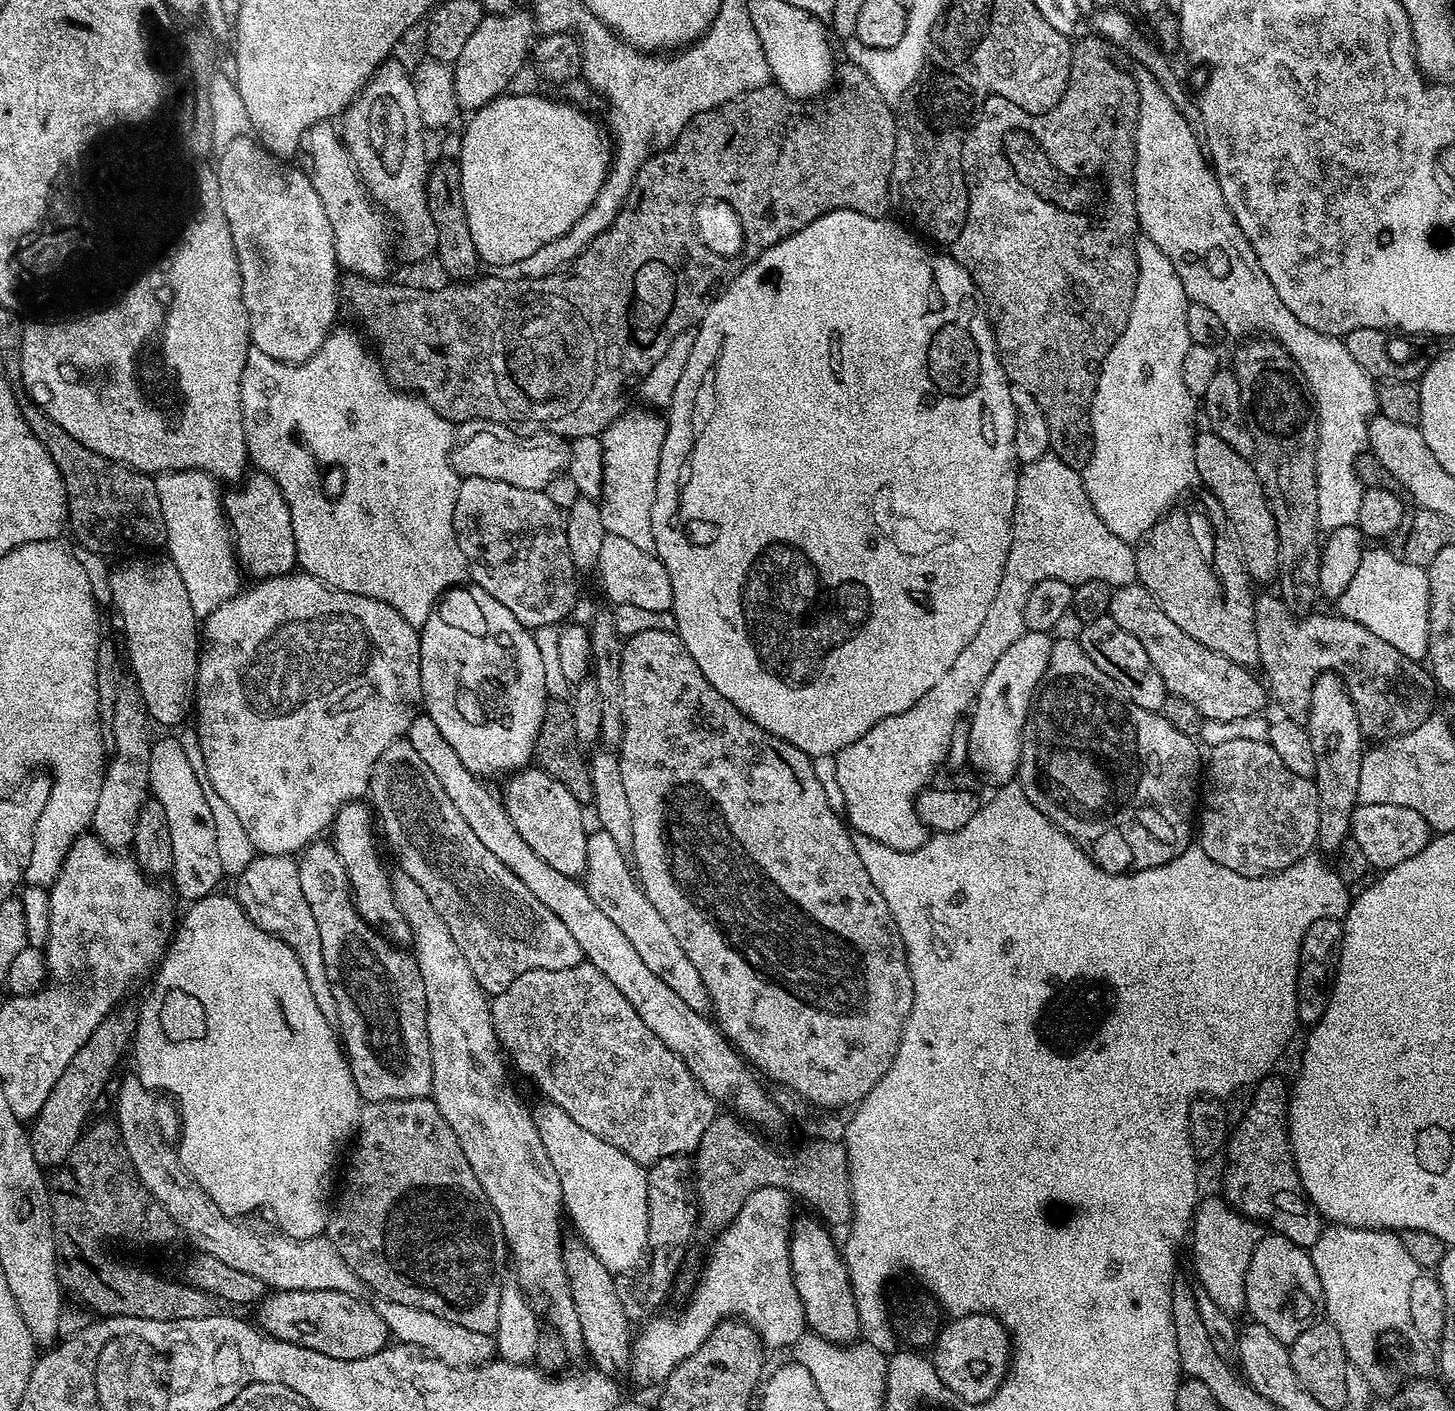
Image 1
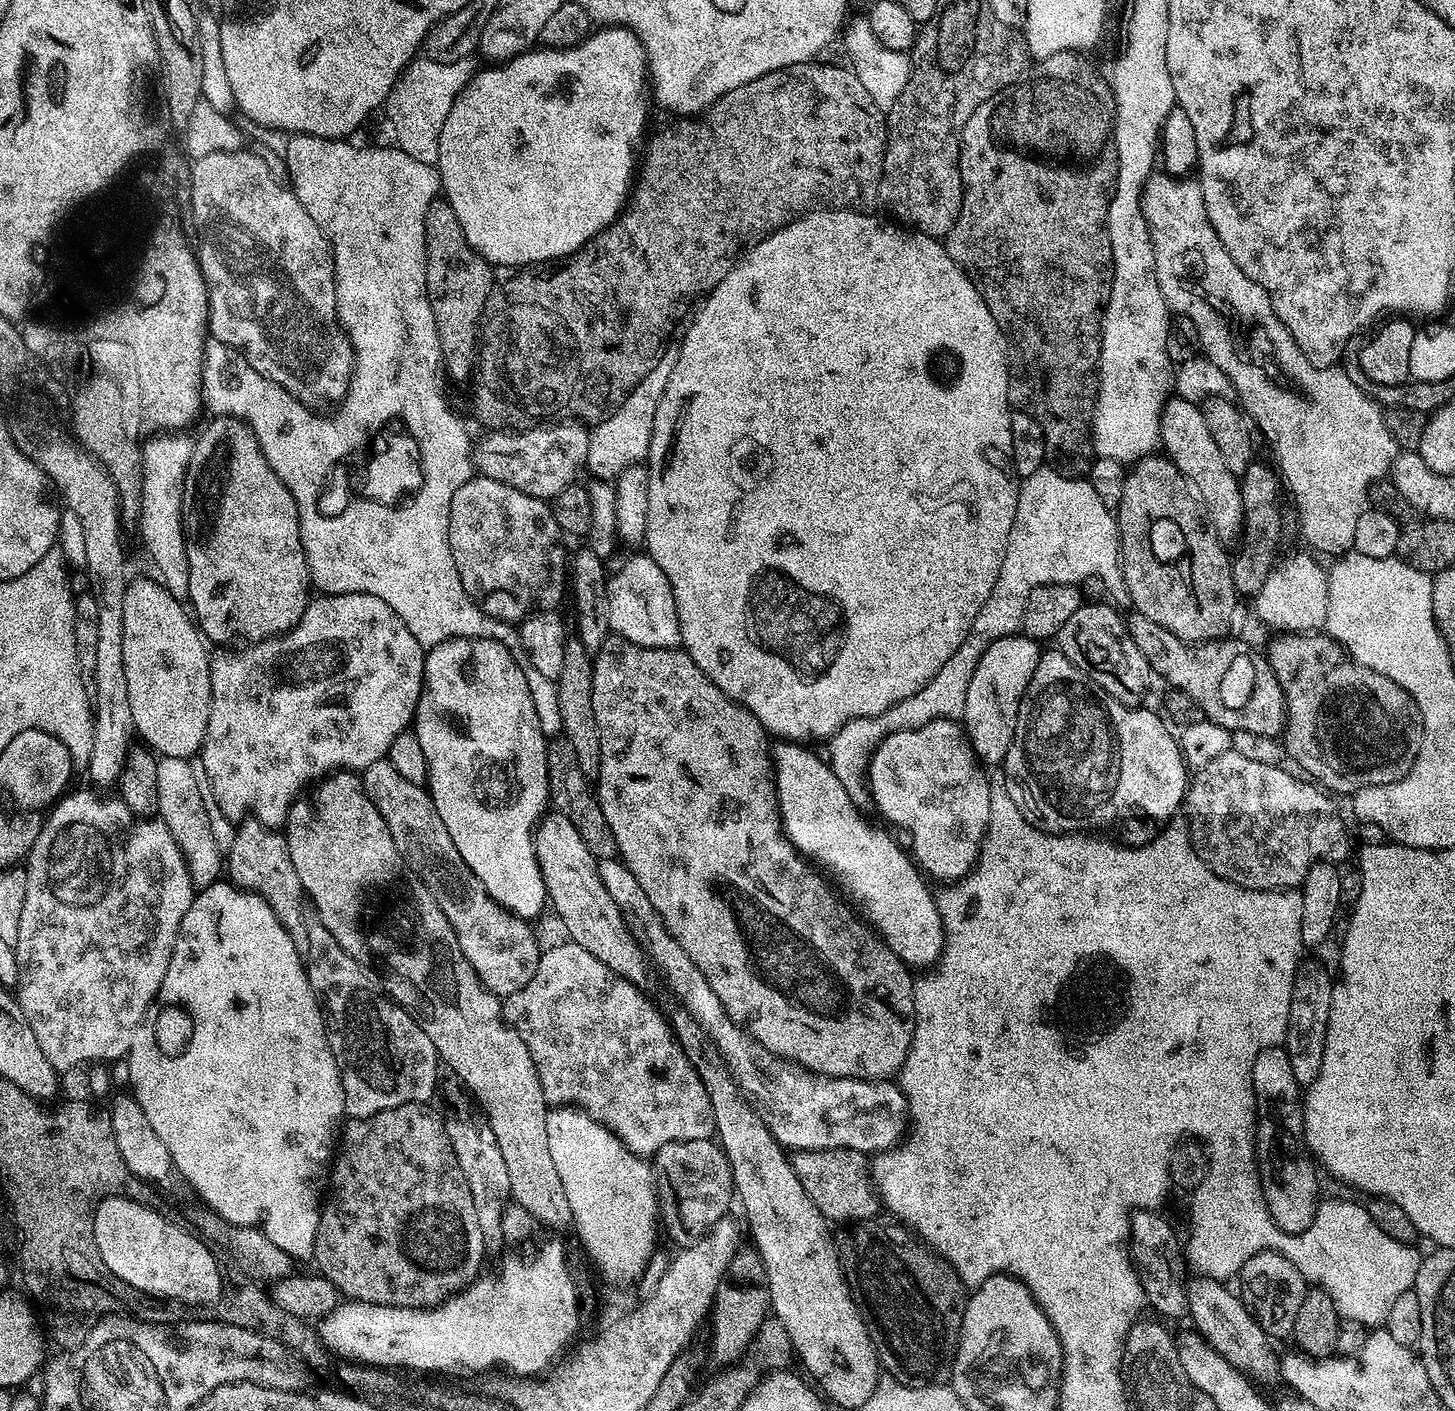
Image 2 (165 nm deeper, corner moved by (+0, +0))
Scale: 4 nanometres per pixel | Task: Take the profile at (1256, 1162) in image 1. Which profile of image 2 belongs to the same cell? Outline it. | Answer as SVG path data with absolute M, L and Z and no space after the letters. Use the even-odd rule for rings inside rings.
M1267 1048L1254 1058L1252 1085L1256 1095L1254 1151L1264 1201L1275 1224L1283 1232L1298 1236L1314 1222L1320 1184L1316 1181L1317 1165L1304 1142L1302 1085L1294 1078L1294 1066L1290 1066L1287 1048Z

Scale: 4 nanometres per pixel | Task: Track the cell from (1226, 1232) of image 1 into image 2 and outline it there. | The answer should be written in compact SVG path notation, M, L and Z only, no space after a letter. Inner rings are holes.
M1248 1114L1248 1136L1240 1136L1240 1148L1212 1148L1212 1169L1211 1175L1208 1179L1204 1180L1203 1188L1200 1188L1199 1196L1196 1196L1196 1202L1190 1207L1190 1214L1192 1214L1192 1237L1186 1240L1186 1264L1189 1269L1192 1268L1197 1277L1205 1280L1219 1280L1221 1282L1228 1282L1232 1279L1239 1277L1242 1266L1246 1262L1250 1262L1250 1258L1254 1258L1254 1254L1262 1251L1277 1252L1286 1257L1291 1264L1302 1274L1302 1278L1309 1285L1315 1286L1319 1291L1330 1294L1330 1298L1336 1307L1336 1313L1339 1314L1345 1321L1353 1324L1363 1324L1365 1326L1380 1326L1387 1321L1390 1314L1390 1306L1394 1306L1394 1298L1398 1298L1398 1294L1409 1291L1415 1285L1416 1275L1420 1269L1420 1261L1422 1259L1421 1253L1416 1253L1417 1250L1411 1244L1403 1244L1402 1242L1394 1242L1394 1238L1390 1238L1390 1234L1382 1234L1382 1230L1378 1230L1378 1226L1374 1226L1374 1218L1370 1218L1367 1207L1363 1203L1351 1204L1348 1200L1328 1200L1325 1202L1317 1203L1316 1217L1310 1227L1300 1235L1295 1236L1289 1232L1283 1232L1280 1227L1270 1218L1270 1210L1264 1201L1264 1191L1260 1185L1260 1174L1256 1167L1256 1114ZM1240 1152L1252 1152L1248 1156L1248 1162L1240 1162L1240 1158L1226 1158L1232 1154L1240 1154Z

